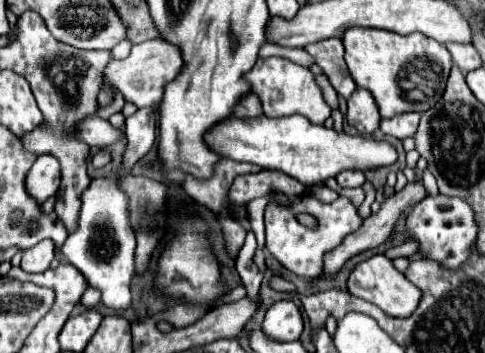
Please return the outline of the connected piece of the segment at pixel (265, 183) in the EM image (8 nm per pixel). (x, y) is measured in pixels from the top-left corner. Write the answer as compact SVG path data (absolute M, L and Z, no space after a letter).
M261 171L253 175L239 175L231 185L229 199L231 203L249 203L255 197L263 197L269 191L283 191L287 195L305 193L305 187L285 175L283 171Z

